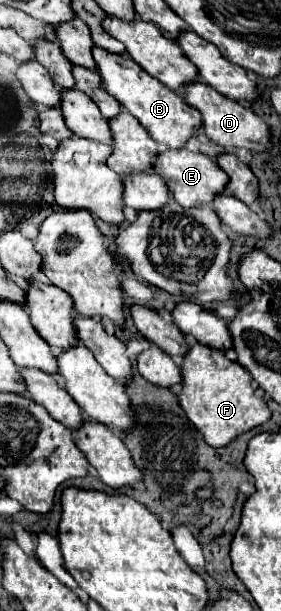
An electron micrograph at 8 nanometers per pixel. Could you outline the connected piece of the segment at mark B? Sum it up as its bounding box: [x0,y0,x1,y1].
[93,47,201,149]

